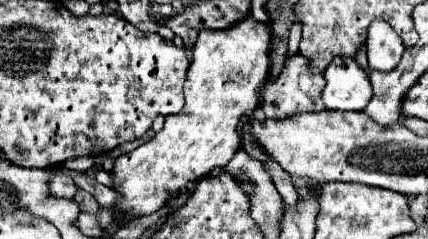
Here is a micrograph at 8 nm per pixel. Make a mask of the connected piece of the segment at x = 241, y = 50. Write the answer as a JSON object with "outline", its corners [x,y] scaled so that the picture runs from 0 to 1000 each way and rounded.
{"outline":[[[591,79],[572,96],[526,121],[526,130],[470,130],[451,205],[451,255],[437,297],[432,339],[432,448],[423,473],[386,498],[386,531],[329,615],[283,649],[269,665],[259,707],[264,766],[259,782],[283,808],[283,841],[269,858],[283,916],[320,916],[334,900],[353,900],[371,883],[404,816],[446,774],[451,757],[479,741],[498,707],[521,707],[540,657],[563,623],[563,565],[554,556],[554,523],[568,481],[591,473],[605,439],[605,372],[624,347],[629,314],[629,180],[633,138],[629,105],[605,105]]]}

